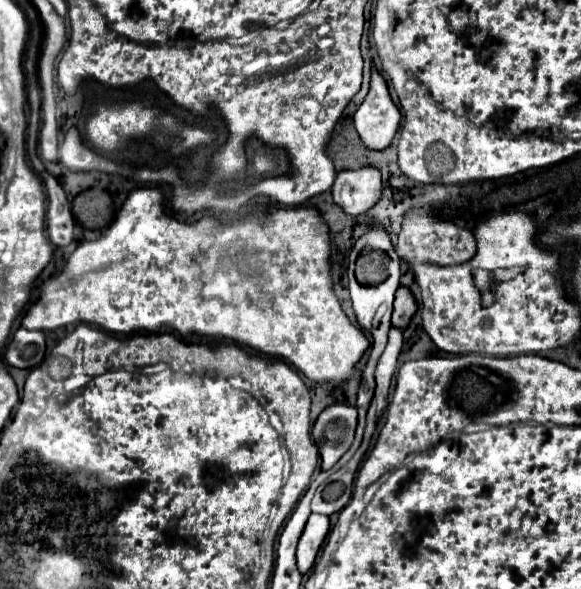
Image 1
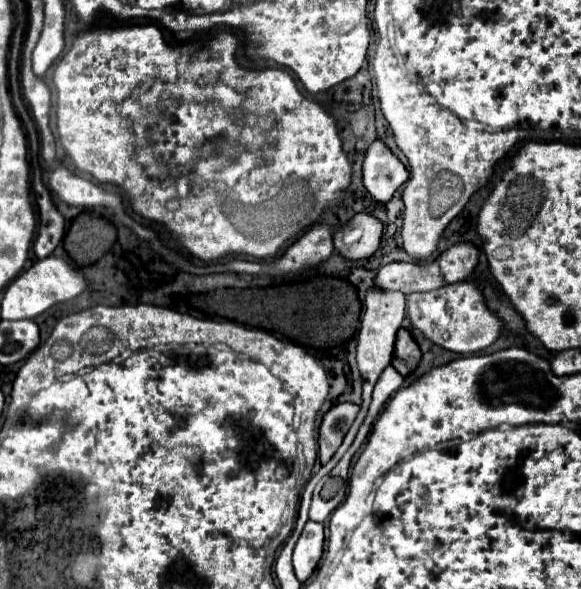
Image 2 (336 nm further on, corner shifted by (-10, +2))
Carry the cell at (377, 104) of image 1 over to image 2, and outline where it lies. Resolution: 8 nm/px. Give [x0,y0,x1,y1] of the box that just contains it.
[364,138,408,202]

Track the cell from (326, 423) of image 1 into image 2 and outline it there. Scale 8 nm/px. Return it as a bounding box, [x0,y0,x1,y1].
[318,402,360,464]

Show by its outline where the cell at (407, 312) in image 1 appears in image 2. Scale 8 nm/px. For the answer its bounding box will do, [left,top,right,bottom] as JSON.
[392,328,420,374]

